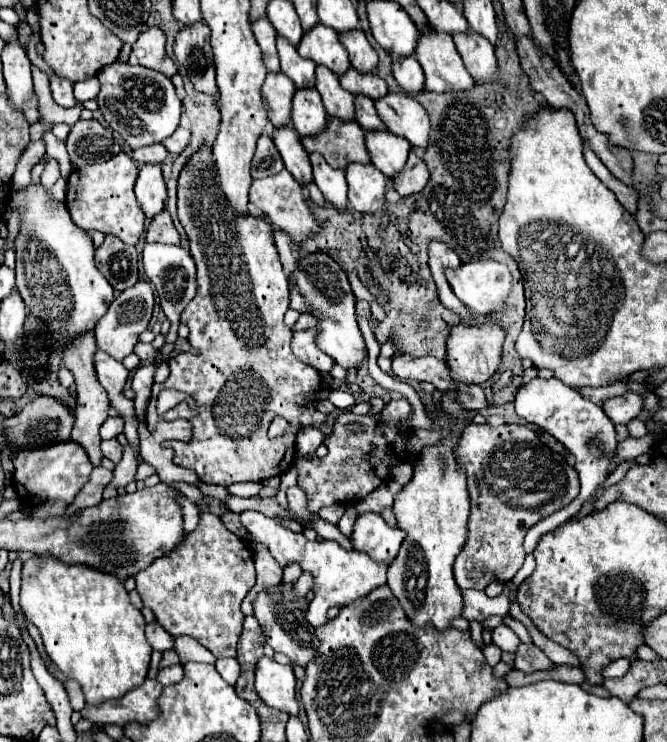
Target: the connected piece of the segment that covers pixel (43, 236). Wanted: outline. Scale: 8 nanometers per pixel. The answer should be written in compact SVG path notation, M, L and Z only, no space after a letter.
M30 183L22 191L12 191L10 205L20 213L20 233L16 237L16 287L26 303L26 309L50 325L62 351L64 343L72 337L94 329L100 317L108 311L108 305L114 301L114 289L94 265L94 243L90 235L74 225L66 205L50 205L48 193L40 183Z

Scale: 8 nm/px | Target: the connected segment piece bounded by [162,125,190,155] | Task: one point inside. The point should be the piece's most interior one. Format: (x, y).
(177, 142)

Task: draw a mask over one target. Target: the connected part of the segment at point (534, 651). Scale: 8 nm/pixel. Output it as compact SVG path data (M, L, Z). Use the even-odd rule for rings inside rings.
M520 643L516 651L516 669L524 673L534 673L542 669L552 669L552 663L534 643Z

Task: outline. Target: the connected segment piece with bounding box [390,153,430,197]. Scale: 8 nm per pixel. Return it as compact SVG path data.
M414 153L408 155L408 161L406 161L406 167L402 169L402 175L396 175L396 179L392 179L392 187L400 193L400 197L408 197L412 193L418 193L424 189L424 185L428 183L428 167L426 163L416 157Z

